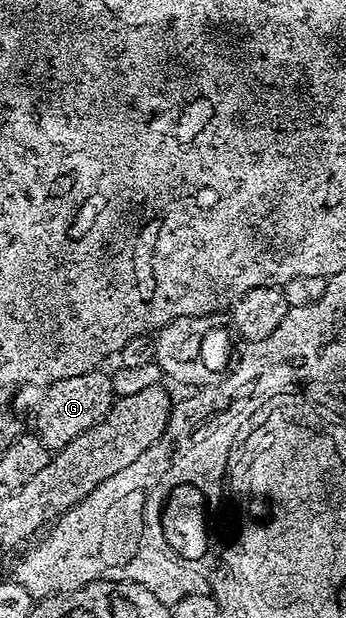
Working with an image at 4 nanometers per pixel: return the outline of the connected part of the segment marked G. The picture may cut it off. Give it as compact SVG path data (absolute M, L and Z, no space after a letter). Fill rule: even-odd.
M95 368L88 372L80 372L80 376L68 376L68 380L56 380L41 391L42 399L38 402L38 411L34 414L33 429L38 439L51 452L62 450L80 432L88 432L92 424L103 418L114 403L111 375L105 369Z

